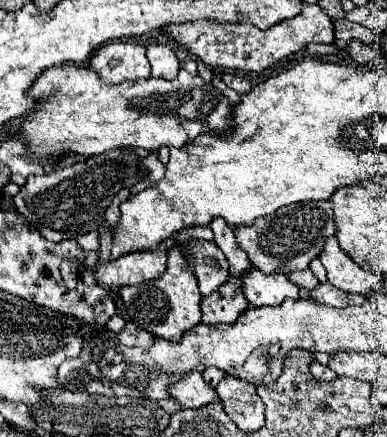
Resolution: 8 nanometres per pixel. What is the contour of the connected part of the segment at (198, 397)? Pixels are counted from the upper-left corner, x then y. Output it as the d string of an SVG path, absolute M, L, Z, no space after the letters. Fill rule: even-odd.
M191 371L179 383L171 385L169 393L183 407L191 407L191 409L199 409L209 403L221 403L219 393L203 379L203 375L199 371Z

